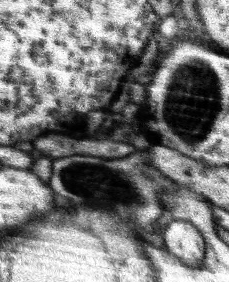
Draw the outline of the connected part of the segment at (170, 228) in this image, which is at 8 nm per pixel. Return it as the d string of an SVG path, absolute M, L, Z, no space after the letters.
M173 219L161 233L169 253L192 266L203 264L206 239L199 227L186 219Z

